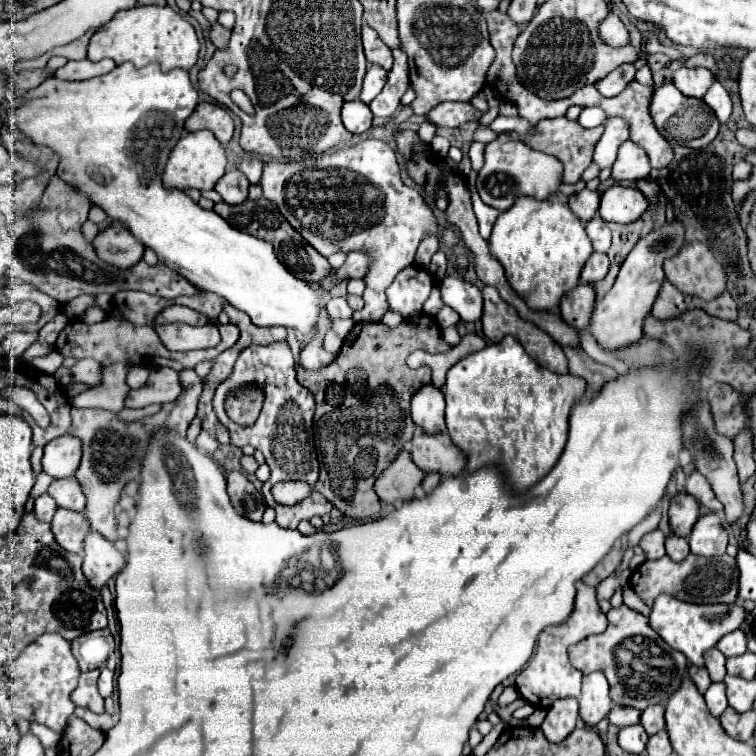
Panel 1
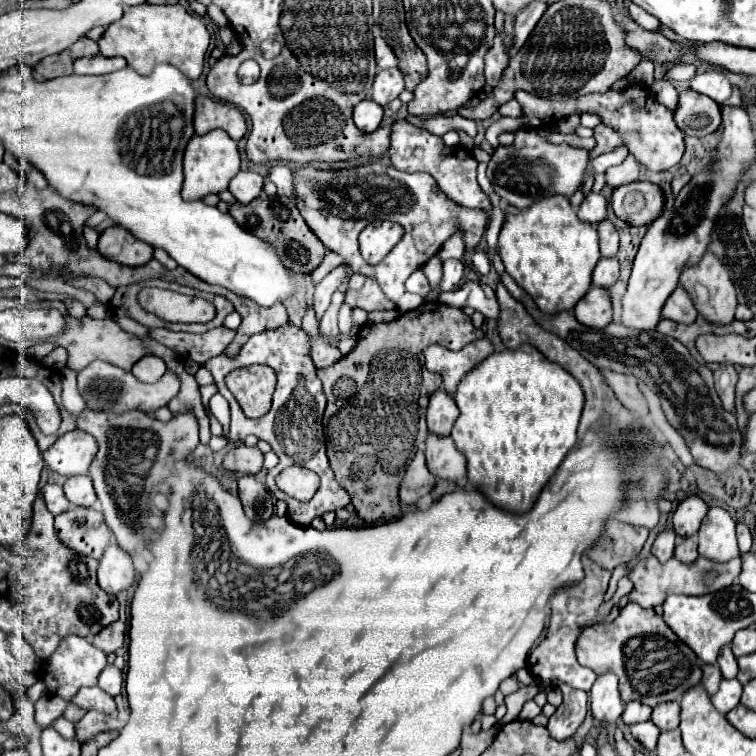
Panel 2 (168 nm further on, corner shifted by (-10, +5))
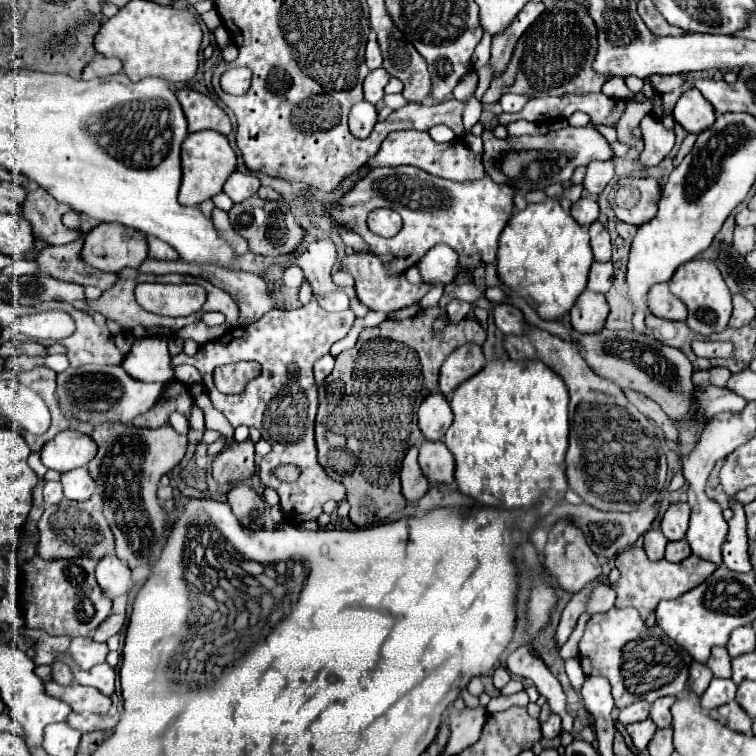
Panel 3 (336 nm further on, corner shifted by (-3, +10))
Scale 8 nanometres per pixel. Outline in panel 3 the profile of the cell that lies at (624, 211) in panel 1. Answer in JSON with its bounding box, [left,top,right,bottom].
[609,177,661,227]

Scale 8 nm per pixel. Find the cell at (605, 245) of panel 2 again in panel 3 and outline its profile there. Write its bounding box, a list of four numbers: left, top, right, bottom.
[589,221,613,261]

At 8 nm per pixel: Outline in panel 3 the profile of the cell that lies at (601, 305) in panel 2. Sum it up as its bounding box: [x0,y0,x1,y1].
[571,291,609,333]

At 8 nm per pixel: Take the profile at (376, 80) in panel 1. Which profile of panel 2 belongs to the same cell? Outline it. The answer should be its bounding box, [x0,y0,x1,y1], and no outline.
[372,68,404,106]

